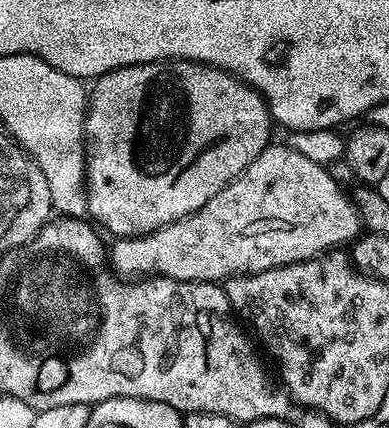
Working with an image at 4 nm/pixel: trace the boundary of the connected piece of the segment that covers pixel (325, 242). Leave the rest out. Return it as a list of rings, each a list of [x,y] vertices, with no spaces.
[[[271,142],[236,179],[216,197],[212,197],[191,215],[141,237],[122,237],[117,240],[118,259],[138,273],[153,273],[158,277],[179,279],[189,283],[213,283],[235,271],[259,271],[269,267],[284,267],[320,255],[337,246],[338,241],[359,238],[360,216],[355,206],[338,189],[338,183],[327,168],[304,157],[285,142]]]

